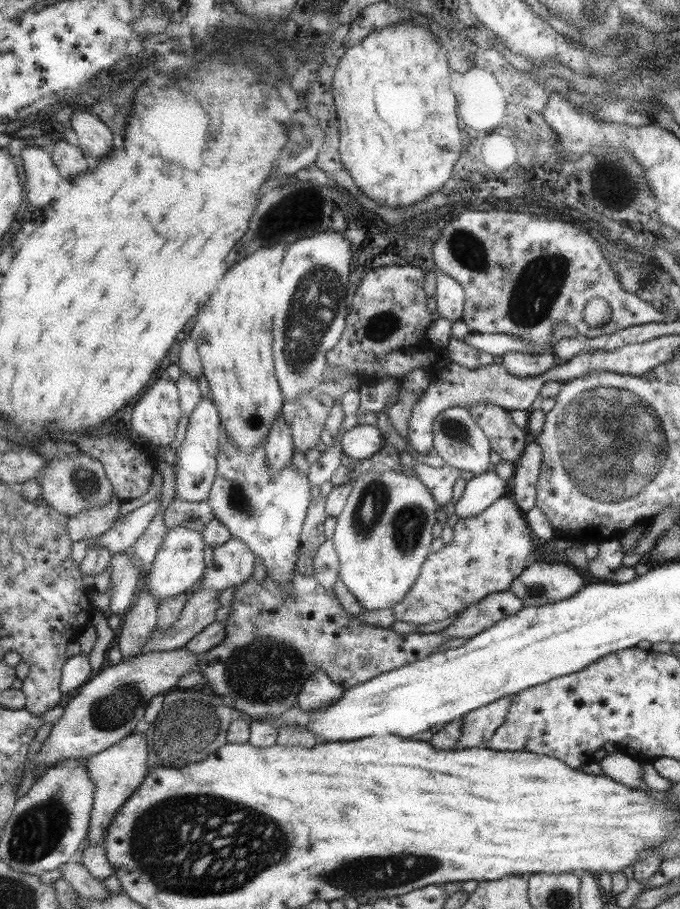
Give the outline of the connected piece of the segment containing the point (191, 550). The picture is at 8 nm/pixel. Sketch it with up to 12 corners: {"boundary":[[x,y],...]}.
{"boundary":[[170,529],[150,583],[158,604],[202,578],[206,542],[198,530]]}

